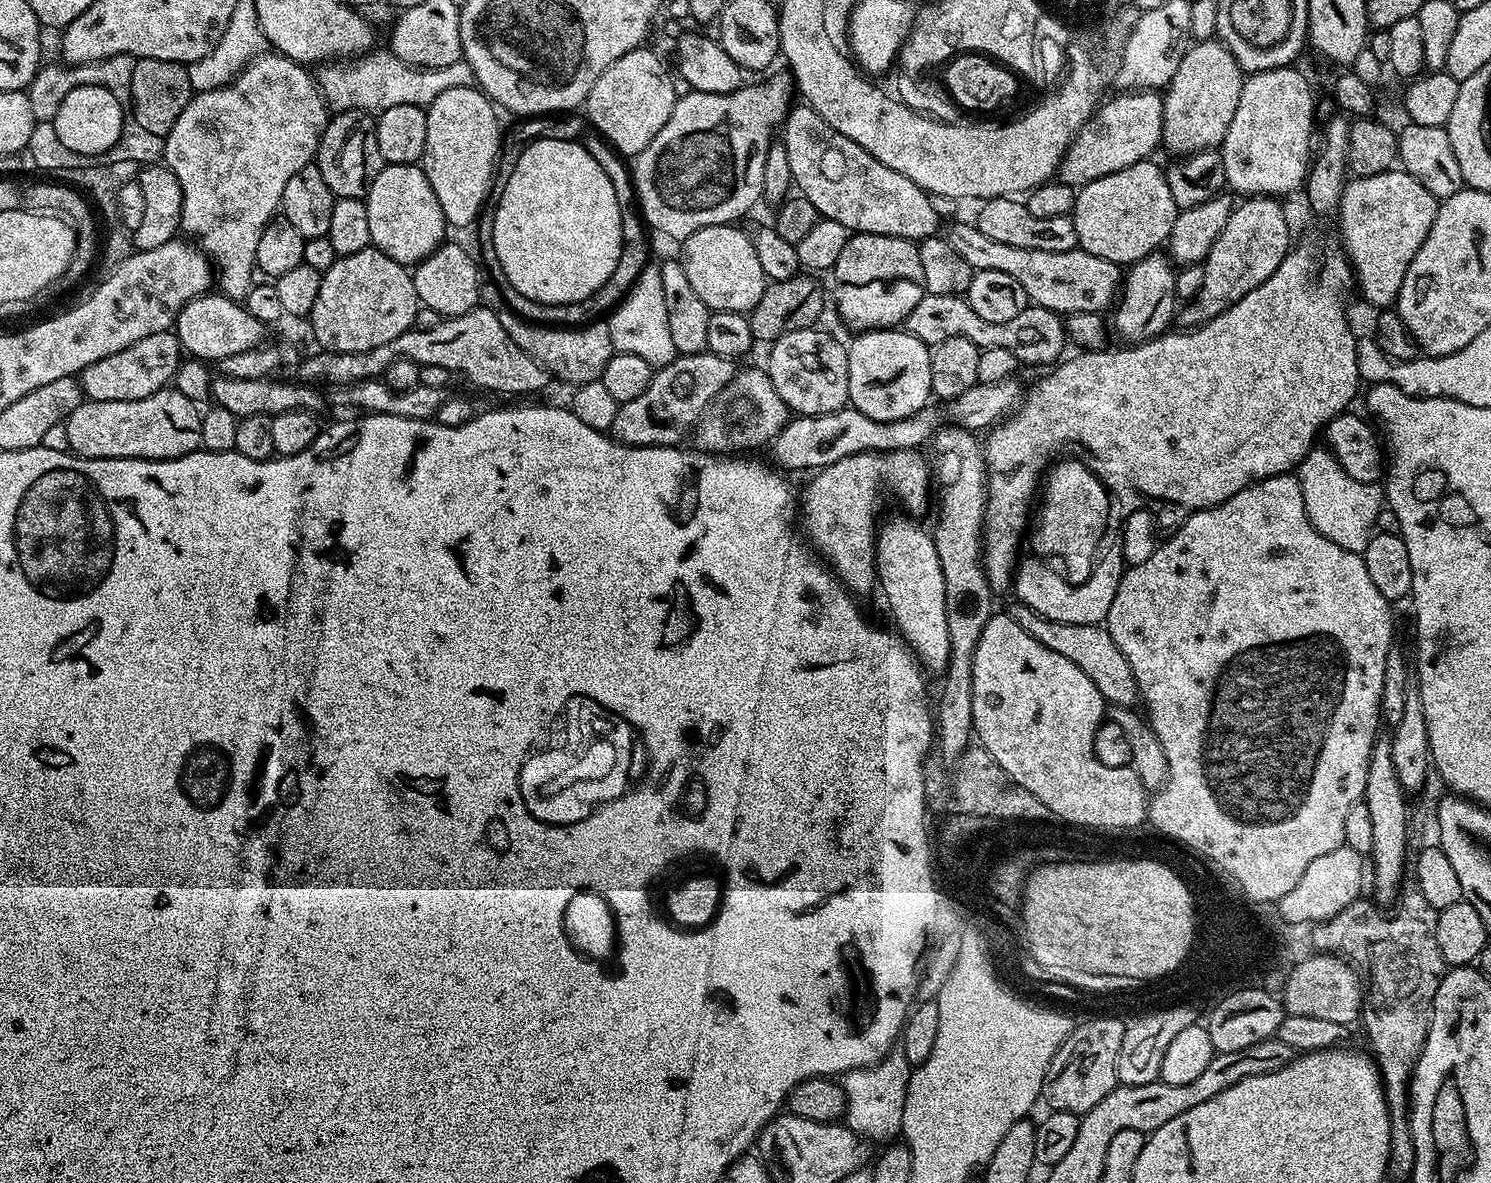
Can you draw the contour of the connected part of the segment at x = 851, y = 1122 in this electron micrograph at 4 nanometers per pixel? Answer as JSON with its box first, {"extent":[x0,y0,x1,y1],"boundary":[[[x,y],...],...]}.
{"extent":[842,1050,913,1142],"boundary":[[[893,1050],[869,1068],[855,1068],[852,1072],[843,1073],[842,1083],[848,1103],[843,1114],[846,1127],[868,1142],[887,1141],[892,1138],[887,1136],[895,1132],[897,1135],[902,1129],[902,1110],[906,1106],[906,1090],[912,1070],[913,1065],[909,1064],[904,1053]]]}

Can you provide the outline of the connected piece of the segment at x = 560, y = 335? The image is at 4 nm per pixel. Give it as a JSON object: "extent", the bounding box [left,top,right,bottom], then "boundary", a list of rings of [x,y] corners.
{"extent":[496,306,614,386],"boundary":[[[507,306],[501,309],[496,312],[496,317],[498,322],[502,322],[506,334],[510,334],[510,339],[521,350],[526,350],[526,354],[530,354],[530,358],[534,358],[534,362],[541,364],[555,379],[557,376],[571,386],[599,381],[602,370],[606,370],[606,362],[610,362],[614,354],[607,319],[596,318],[579,327],[545,326],[525,320]]]}

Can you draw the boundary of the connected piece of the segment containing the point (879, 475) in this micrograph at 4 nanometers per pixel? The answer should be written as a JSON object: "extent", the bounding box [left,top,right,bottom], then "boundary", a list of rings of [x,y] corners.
{"extent":[798,449,930,597],"boundary":[[[913,449],[854,454],[819,469],[813,475],[816,477],[805,486],[804,493],[801,496],[799,493],[798,516],[802,524],[804,520],[803,535],[836,579],[857,597],[877,587],[876,511],[880,508],[880,487],[900,499],[901,506],[905,508],[901,509],[909,517],[920,518],[930,508],[930,464],[920,455]]]}

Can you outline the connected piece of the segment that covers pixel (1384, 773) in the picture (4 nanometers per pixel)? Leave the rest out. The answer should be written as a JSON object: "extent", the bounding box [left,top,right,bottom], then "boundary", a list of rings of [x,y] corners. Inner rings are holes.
{"extent":[1362,735,1409,902],"boundary":[[[1377,735],[1370,754],[1370,768],[1366,770],[1366,790],[1362,803],[1366,810],[1370,810],[1372,819],[1374,846],[1370,853],[1370,884],[1376,887],[1375,899],[1380,902],[1393,901],[1405,883],[1404,859],[1408,856],[1407,799],[1409,797],[1398,782],[1394,770],[1392,741],[1387,735]]]}

